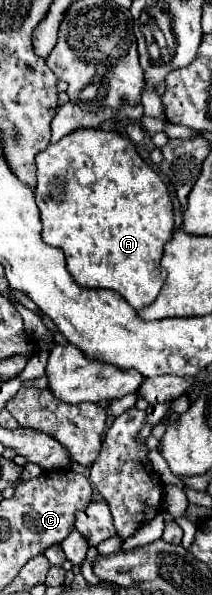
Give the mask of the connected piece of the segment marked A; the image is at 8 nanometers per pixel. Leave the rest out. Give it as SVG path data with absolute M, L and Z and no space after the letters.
M79 129L63 141L51 143L37 155L35 203L41 211L43 241L65 253L67 271L77 285L117 291L137 311L155 301L163 287L163 277L157 271L159 261L165 243L173 235L173 205L165 183L139 157L127 137L115 131Z

